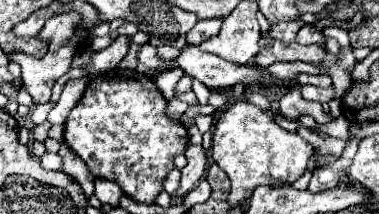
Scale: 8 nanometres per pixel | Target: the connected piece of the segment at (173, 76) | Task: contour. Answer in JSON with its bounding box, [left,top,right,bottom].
[156,68,184,100]

